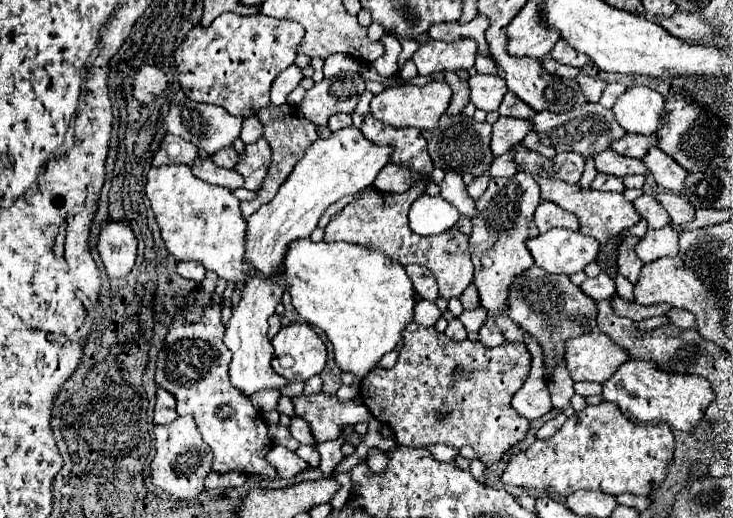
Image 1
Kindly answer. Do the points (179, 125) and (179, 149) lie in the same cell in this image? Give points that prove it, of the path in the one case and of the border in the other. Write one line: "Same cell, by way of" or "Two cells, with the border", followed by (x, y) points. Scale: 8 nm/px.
Two cells, with the border (168, 134), (179, 136), (181, 137), (181, 139), (184, 139), (185, 141), (192, 143), (194, 146), (197, 146), (198, 149)

